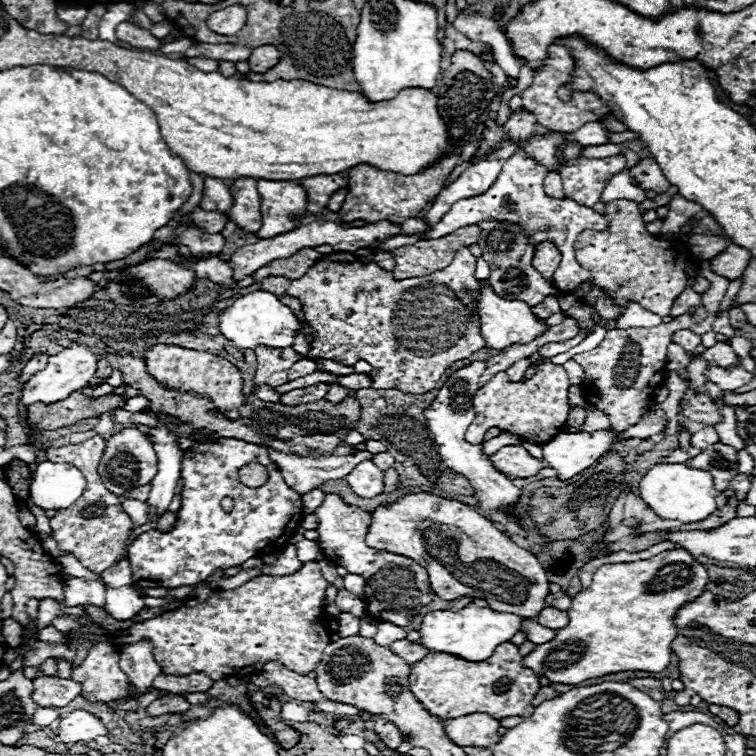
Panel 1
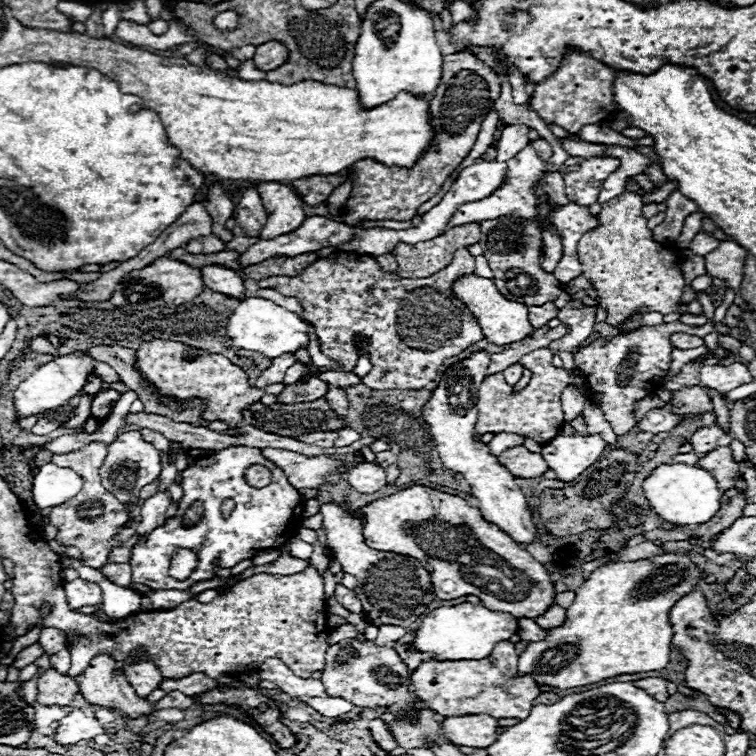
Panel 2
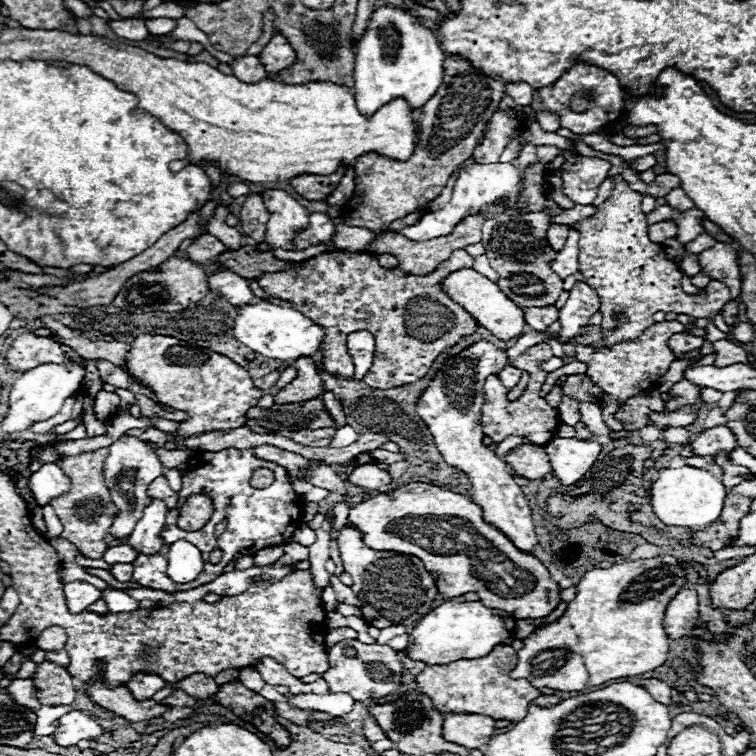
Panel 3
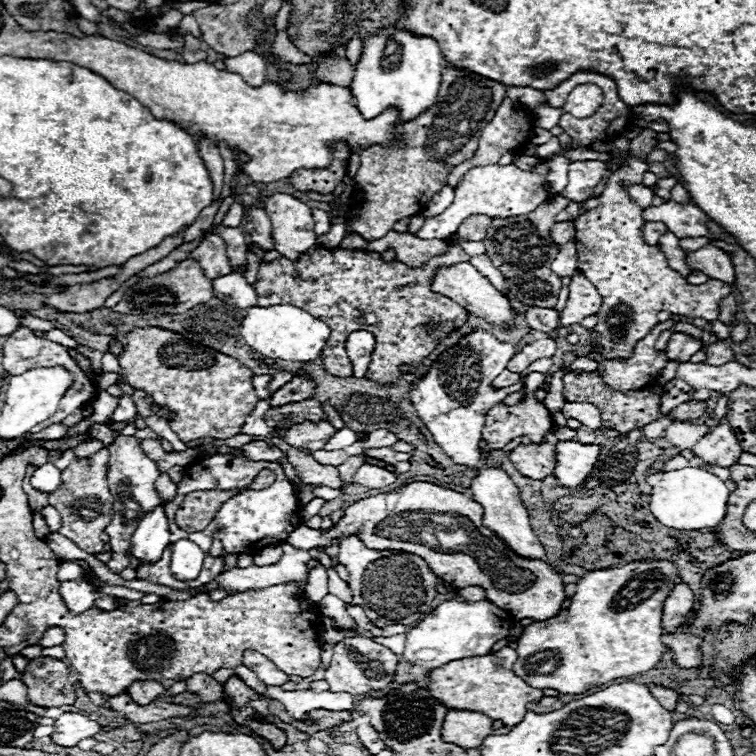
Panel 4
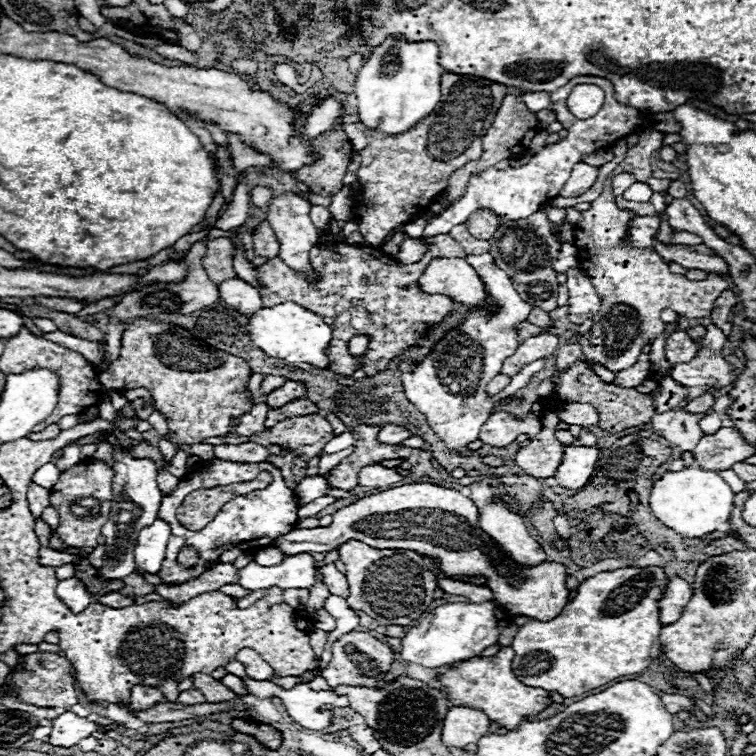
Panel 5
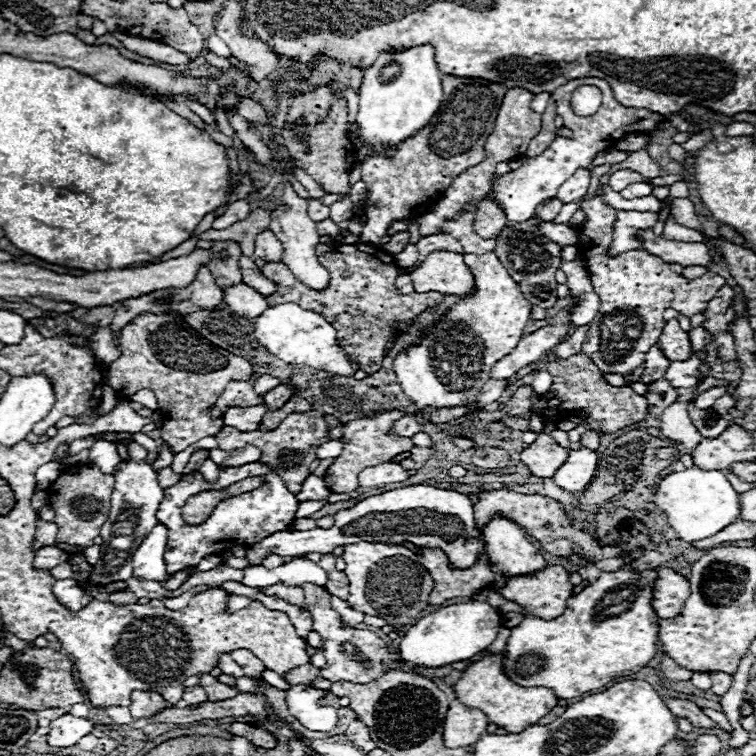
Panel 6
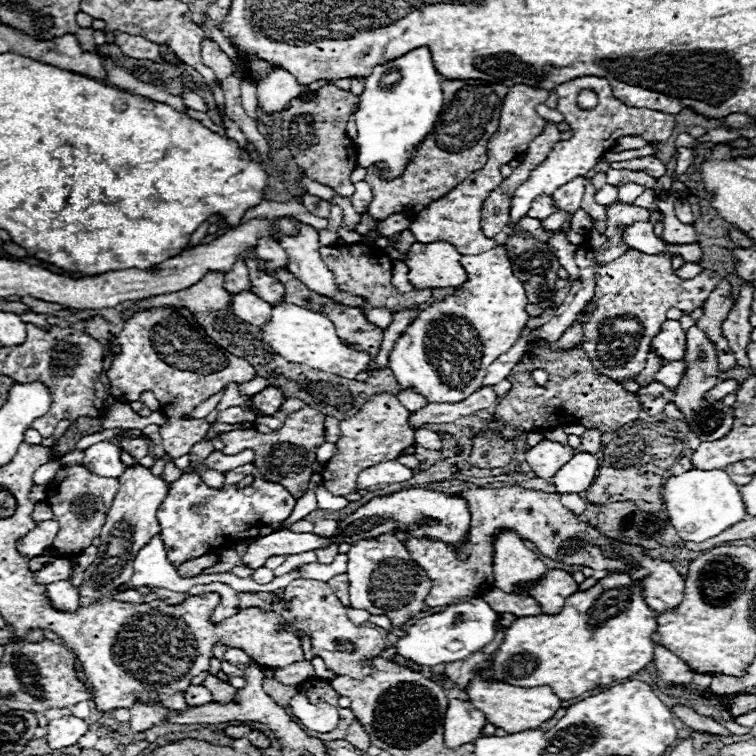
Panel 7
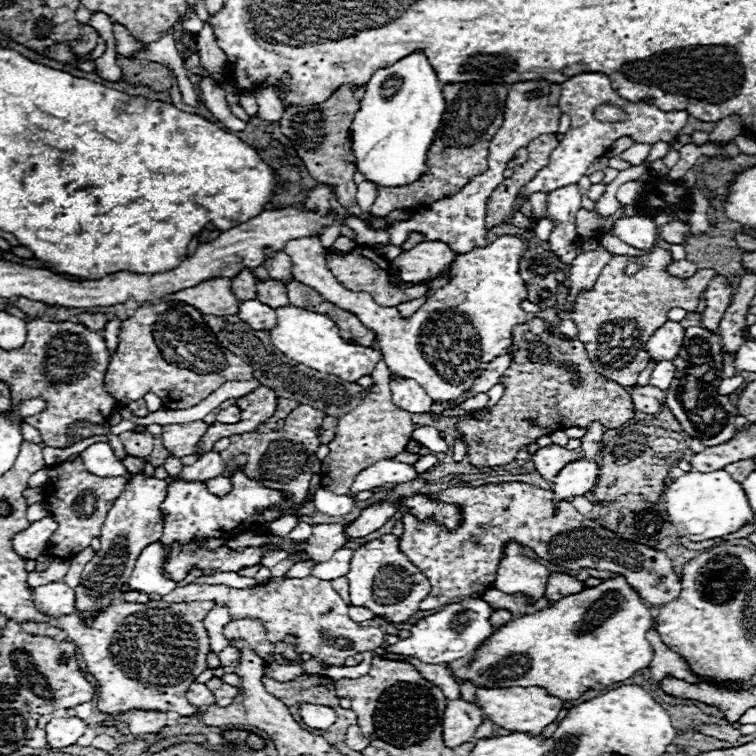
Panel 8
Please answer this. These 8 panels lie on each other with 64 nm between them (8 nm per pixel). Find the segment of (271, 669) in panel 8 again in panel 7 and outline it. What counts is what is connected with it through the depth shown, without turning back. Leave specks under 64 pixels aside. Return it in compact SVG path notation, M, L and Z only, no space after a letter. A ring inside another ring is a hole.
M302 660L302 662L290 664L290 666L280 668L280 670L272 670L272 674L274 674L274 678L276 678L278 682L284 682L284 684L288 684L288 686L300 684L300 682L304 682L304 678L316 676L310 660Z

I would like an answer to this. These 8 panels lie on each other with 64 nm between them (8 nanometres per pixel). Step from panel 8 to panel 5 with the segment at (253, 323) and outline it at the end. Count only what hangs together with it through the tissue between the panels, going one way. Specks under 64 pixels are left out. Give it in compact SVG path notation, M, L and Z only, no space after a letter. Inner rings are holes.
M232 278L226 280L222 284L218 284L220 290L220 298L234 310L238 310L244 316L254 316L262 306L262 296L258 292L258 288L246 284L240 278Z

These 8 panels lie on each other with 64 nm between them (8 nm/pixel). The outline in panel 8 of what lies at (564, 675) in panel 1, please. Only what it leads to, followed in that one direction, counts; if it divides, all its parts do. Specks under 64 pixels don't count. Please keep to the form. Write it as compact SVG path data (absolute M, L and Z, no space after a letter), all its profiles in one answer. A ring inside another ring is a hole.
M608 578L534 614L512 618L476 648L468 664L454 670L454 680L468 680L478 688L540 686L562 700L576 700L586 690L604 690L648 668L652 648L646 632L652 626L650 608L626 578Z

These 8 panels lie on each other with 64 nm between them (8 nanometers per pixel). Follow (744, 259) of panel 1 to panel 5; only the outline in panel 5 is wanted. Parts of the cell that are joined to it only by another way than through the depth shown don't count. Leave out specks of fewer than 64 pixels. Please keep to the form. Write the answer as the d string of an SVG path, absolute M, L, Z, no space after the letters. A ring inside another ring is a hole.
M658 238L652 240L652 248L670 264L670 262L676 262L684 268L698 268L698 270L704 270L704 272L716 272L720 276L728 274L728 266L726 262L716 256L708 246L704 244L698 244L698 246L684 246L684 244L662 244Z

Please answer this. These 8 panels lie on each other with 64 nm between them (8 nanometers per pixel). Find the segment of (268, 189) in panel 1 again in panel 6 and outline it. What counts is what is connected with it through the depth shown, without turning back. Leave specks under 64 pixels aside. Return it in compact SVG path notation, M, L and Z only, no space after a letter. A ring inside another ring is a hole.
M290 186L284 188L284 196L282 196L282 204L276 206L274 214L272 214L272 222L270 222L270 230L276 234L276 238L282 242L284 248L284 264L294 272L294 276L302 282L308 284L308 288L316 288L316 290L324 290L330 282L330 274L328 270L318 262L316 256L316 246L320 244L318 238L320 234L316 232L316 224L308 218L308 202L304 198L300 198Z

